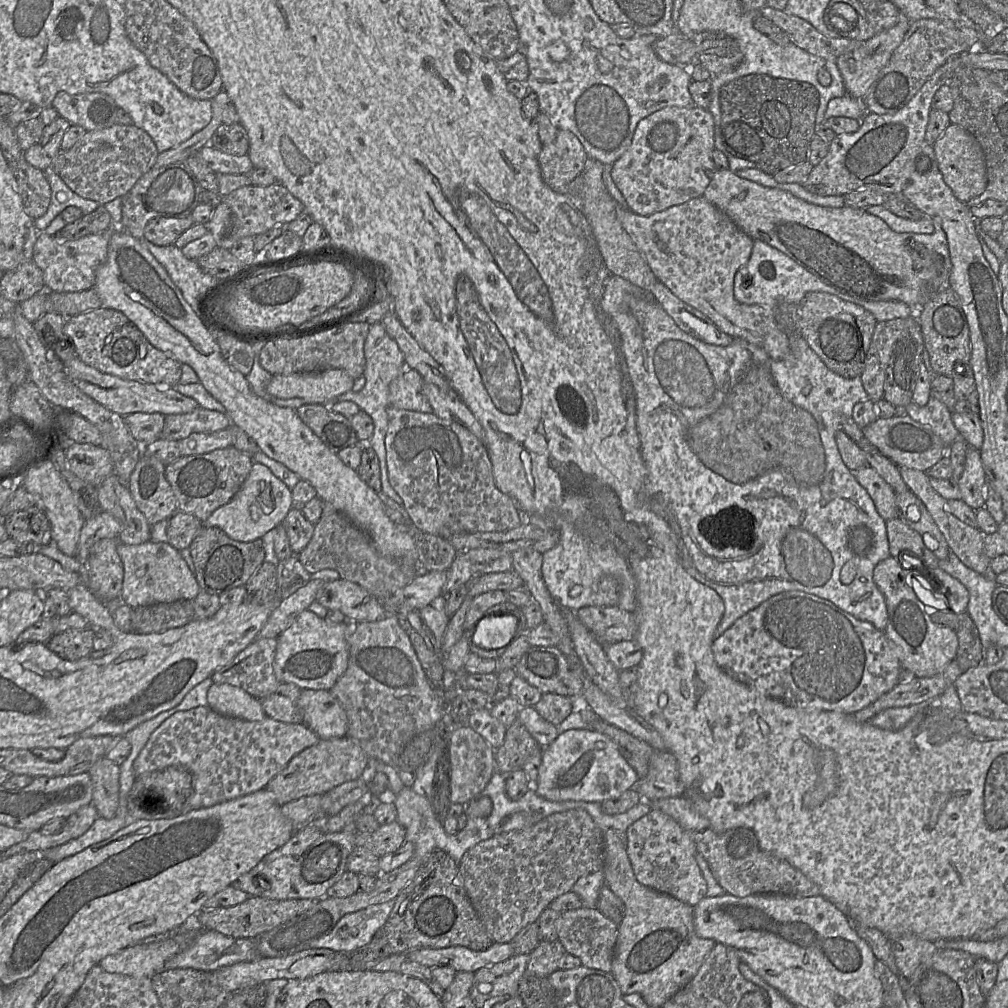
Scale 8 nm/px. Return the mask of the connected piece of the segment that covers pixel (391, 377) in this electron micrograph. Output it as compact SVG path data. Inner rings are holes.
M381 322L370 325L367 338L364 343L365 369L363 376L366 379L365 386L359 392L348 391L339 395L333 401L330 409L345 417L351 418L360 410L366 412L373 420L374 433L366 442L373 448L380 463L381 492L399 505L403 505L402 498L392 488L387 469L385 437L388 429L387 408L393 406L398 409L416 411L421 413L433 413L433 409L422 391L415 390L404 378L403 371L407 367L404 356L398 344L386 332Z

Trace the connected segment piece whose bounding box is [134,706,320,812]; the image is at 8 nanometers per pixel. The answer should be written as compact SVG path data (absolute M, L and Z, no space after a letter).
M199 706L173 714L151 734L134 762L134 774L138 777L173 765L188 769L193 781L193 794L186 806L186 812L189 812L264 789L296 755L319 741L319 737L303 723L284 723L267 716L261 721L252 722L223 716L208 706Z

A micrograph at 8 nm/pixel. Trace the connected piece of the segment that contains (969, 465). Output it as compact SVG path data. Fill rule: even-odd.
M969 447L964 471L958 479L961 500L974 510L985 507L986 484L987 479L979 450Z

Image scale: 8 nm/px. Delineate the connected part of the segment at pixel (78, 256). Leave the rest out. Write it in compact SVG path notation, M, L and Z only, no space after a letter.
M118 227L76 240L59 241L54 236L39 232L33 249L33 261L43 272L45 288L55 292L80 292L92 288L96 271L107 257L110 238Z

